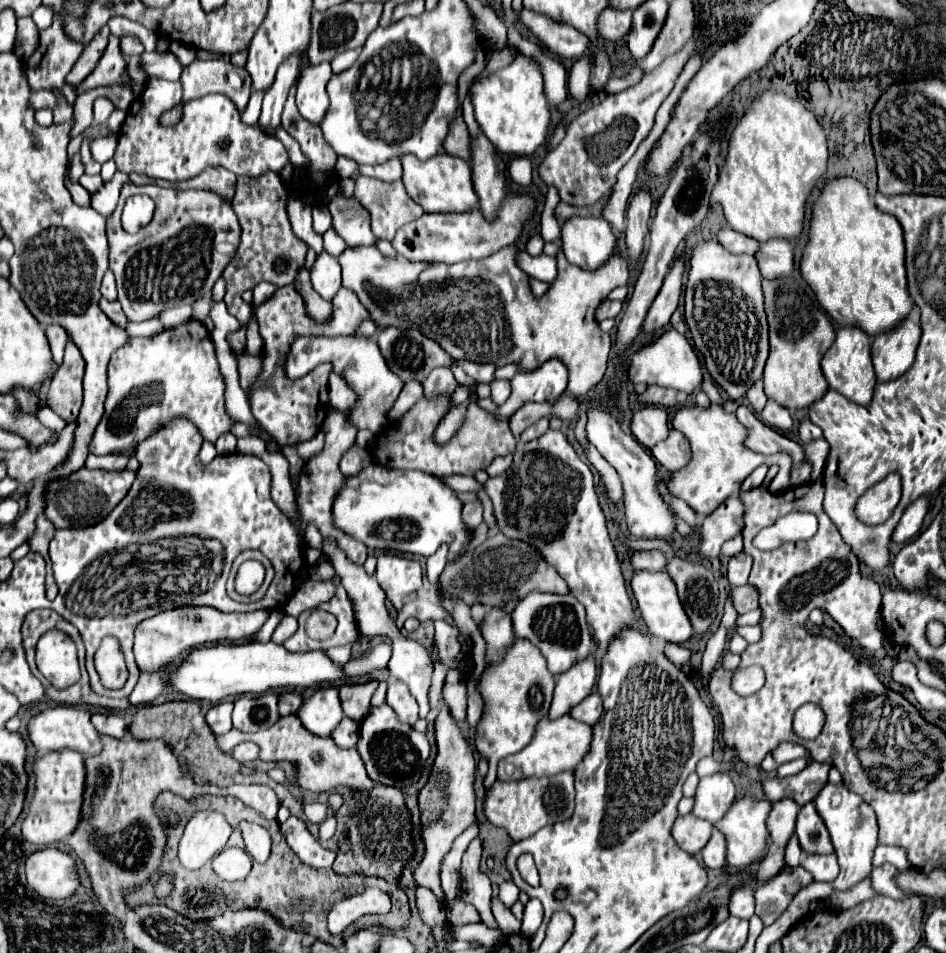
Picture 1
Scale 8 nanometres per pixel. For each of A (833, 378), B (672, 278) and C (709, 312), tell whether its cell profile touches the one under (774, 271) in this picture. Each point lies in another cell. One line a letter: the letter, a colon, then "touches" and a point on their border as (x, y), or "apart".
A: apart
B: apart
C: touches (758, 267)

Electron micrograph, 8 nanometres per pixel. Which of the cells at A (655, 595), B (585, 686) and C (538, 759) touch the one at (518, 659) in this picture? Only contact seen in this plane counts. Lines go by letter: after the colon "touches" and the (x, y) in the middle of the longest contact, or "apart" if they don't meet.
A: apart
B: touches (552, 696)
C: touches (518, 751)

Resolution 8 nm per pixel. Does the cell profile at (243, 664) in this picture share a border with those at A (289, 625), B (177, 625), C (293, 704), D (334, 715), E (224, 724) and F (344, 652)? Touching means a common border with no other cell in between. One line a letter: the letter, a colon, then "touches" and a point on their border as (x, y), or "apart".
A: touches (276, 643)
B: touches (219, 642)
C: touches (290, 691)
D: touches (323, 686)
E: touches (221, 699)
F: touches (332, 659)

